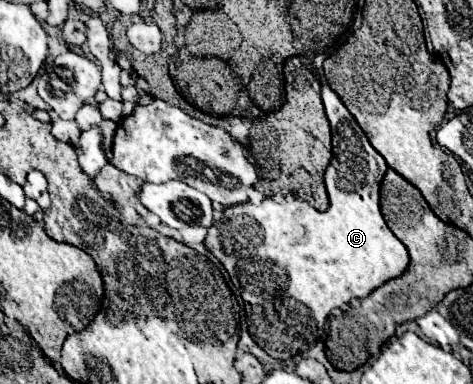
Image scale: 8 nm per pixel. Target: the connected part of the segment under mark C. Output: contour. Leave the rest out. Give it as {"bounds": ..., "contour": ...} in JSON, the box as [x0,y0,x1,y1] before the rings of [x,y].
{"bounds":[204,80,410,358],"contour":[[[322,80],[322,102],[326,106],[326,116],[332,128],[332,162],[326,168],[326,190],[330,196],[330,208],[318,212],[308,202],[294,198],[284,202],[274,202],[264,198],[260,206],[250,202],[224,208],[222,218],[208,228],[204,246],[224,264],[228,274],[236,276],[242,286],[242,300],[246,308],[246,324],[256,340],[256,344],[272,358],[290,358],[286,348],[294,352],[306,352],[324,334],[324,324],[328,314],[348,304],[352,298],[366,298],[384,282],[402,276],[410,262],[406,246],[390,234],[382,212],[380,212],[380,182],[386,176],[386,160],[372,148],[364,130],[358,126],[354,116],[342,104],[338,94]]]}

